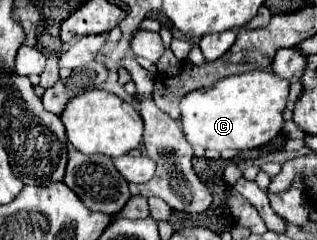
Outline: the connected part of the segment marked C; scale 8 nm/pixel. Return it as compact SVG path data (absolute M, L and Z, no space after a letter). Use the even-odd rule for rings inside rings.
M253 70L237 76L227 76L211 88L201 88L185 94L179 102L181 130L187 142L203 150L247 150L267 144L281 132L283 108L289 96L289 82L271 70Z

